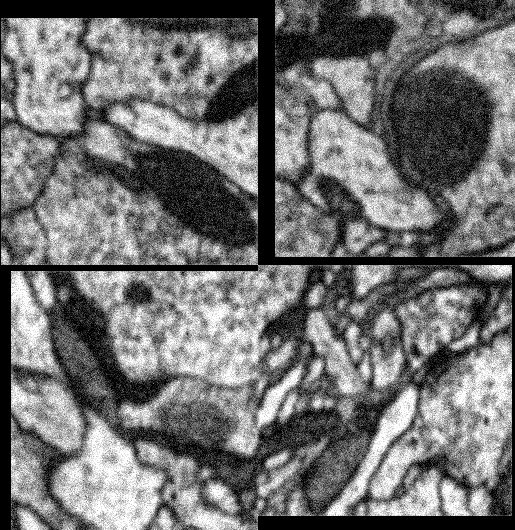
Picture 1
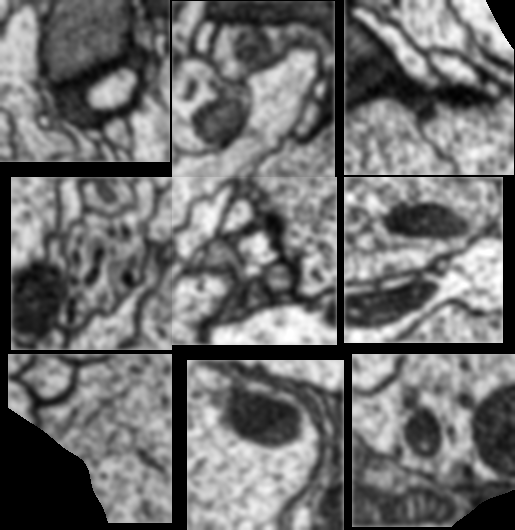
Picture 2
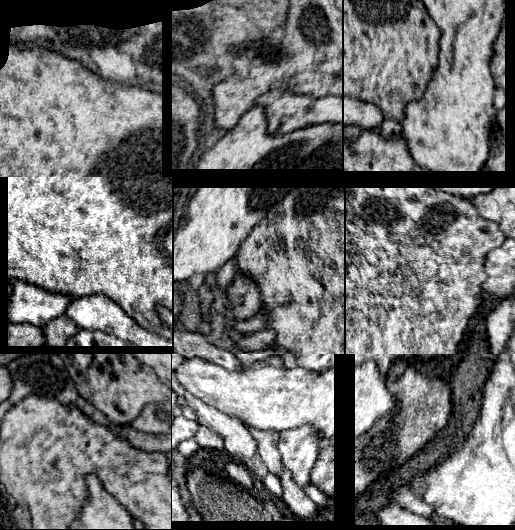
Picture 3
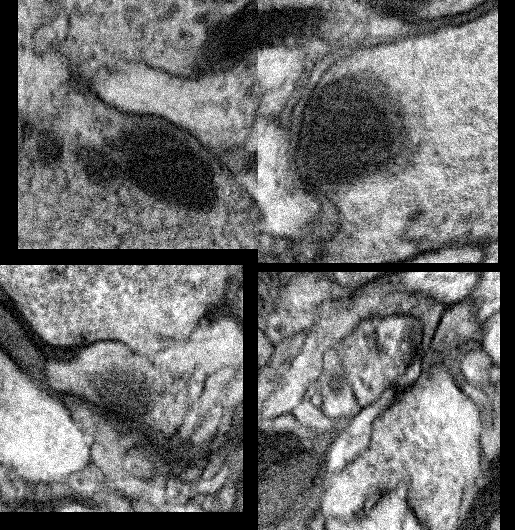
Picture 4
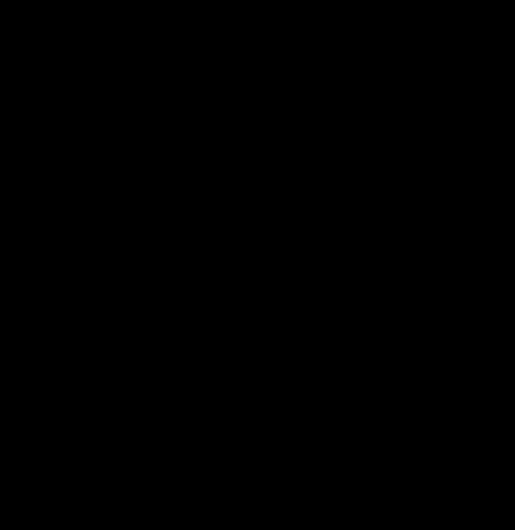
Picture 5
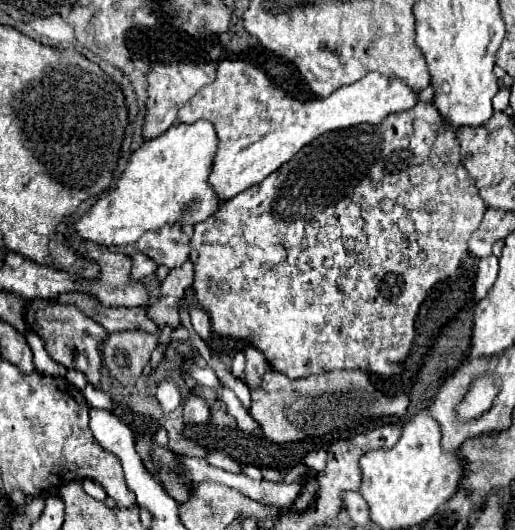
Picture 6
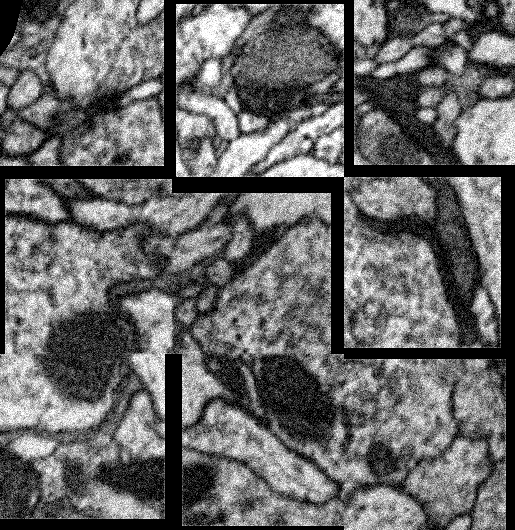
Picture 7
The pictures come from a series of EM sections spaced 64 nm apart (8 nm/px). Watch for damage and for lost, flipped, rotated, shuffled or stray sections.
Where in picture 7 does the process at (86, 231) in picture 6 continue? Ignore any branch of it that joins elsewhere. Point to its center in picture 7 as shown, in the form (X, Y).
(188, 355)

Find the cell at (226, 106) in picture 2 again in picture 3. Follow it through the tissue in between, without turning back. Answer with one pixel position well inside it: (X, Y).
(297, 452)

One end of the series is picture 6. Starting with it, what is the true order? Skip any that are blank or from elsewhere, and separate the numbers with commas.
6, 1, 4, 7, 3, 2

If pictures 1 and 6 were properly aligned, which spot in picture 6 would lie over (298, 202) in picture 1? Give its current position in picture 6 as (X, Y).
(234, 211)

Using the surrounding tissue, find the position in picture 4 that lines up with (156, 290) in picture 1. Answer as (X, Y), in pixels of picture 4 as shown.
(71, 271)

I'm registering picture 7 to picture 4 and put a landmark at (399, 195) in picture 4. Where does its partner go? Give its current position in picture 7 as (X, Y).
(53, 285)

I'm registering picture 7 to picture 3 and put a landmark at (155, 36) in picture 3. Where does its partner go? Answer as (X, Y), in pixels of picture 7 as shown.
(64, 487)

